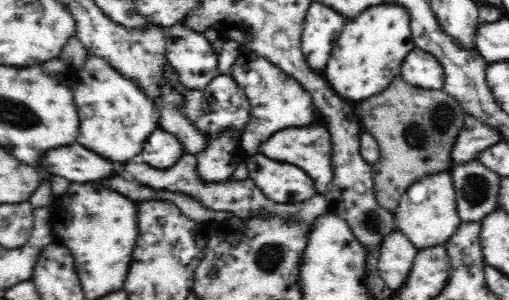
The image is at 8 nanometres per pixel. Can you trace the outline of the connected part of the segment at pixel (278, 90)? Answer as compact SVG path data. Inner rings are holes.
M250 49L241 50L229 74L244 89L250 101L252 120L249 129L242 133L241 144L251 155L255 155L259 143L267 141L273 133L287 127L309 126L320 117L311 94L294 77Z

